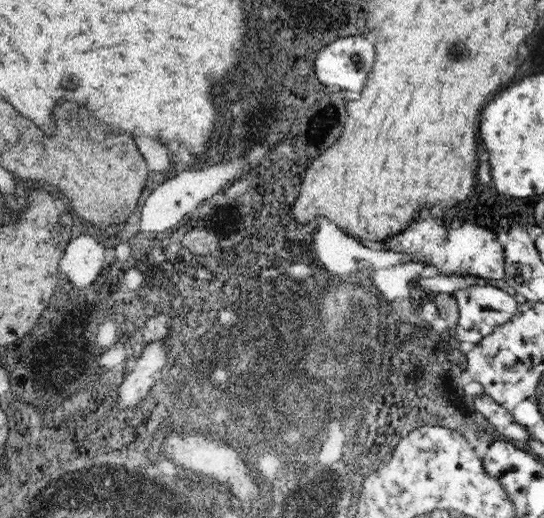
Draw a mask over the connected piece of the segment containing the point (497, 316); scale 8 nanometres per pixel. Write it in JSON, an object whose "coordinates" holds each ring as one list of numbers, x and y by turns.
{"coordinates":[[476,283,456,290,453,293,459,310,459,322,456,326,455,340,460,342,472,342,476,344,482,338,492,334,498,326,502,326,516,314,521,299,518,296,511,296,506,289,491,285]]}

